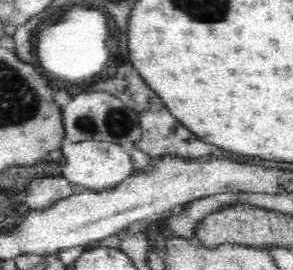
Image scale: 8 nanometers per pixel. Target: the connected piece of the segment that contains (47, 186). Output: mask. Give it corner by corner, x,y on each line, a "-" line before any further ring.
62,173
50,176
36,176
30,180
24,190
23,208
52,206
53,202
76,194
79,184
68,180

